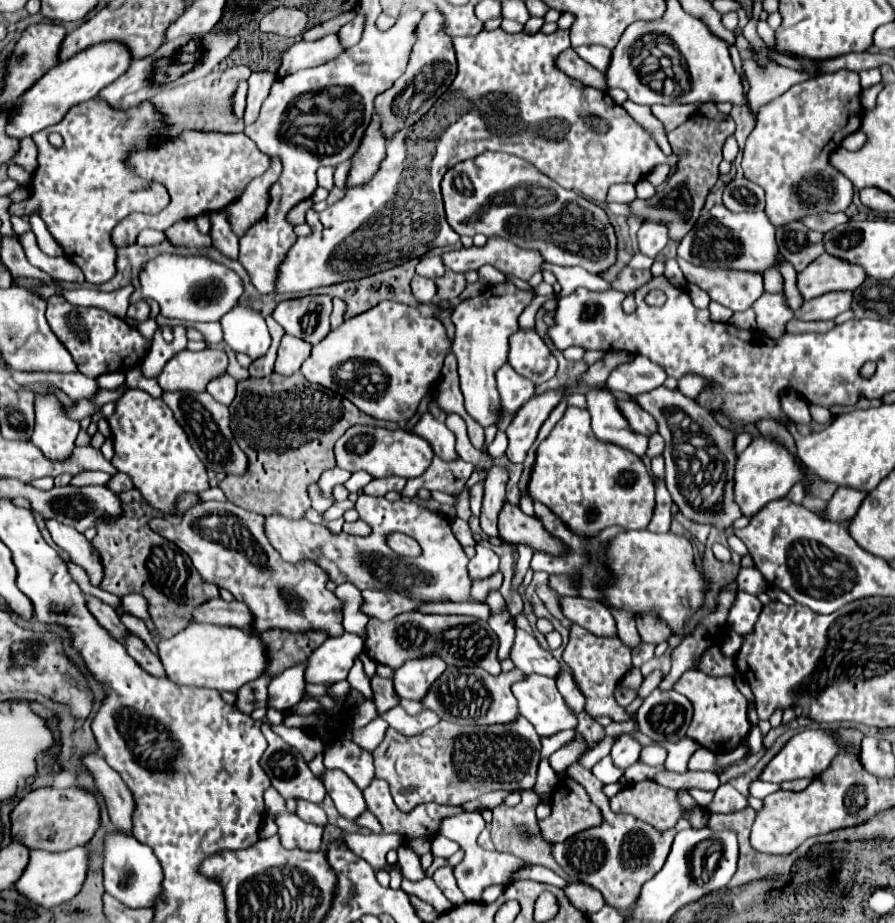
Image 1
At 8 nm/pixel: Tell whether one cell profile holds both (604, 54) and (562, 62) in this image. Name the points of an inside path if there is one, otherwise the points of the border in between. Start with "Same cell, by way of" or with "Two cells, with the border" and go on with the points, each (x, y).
Two cells, with the border (575, 48), (575, 51), (587, 63), (590, 63), (590, 66), (593, 66), (595, 67), (595, 69), (601, 71), (601, 73), (606, 74)

